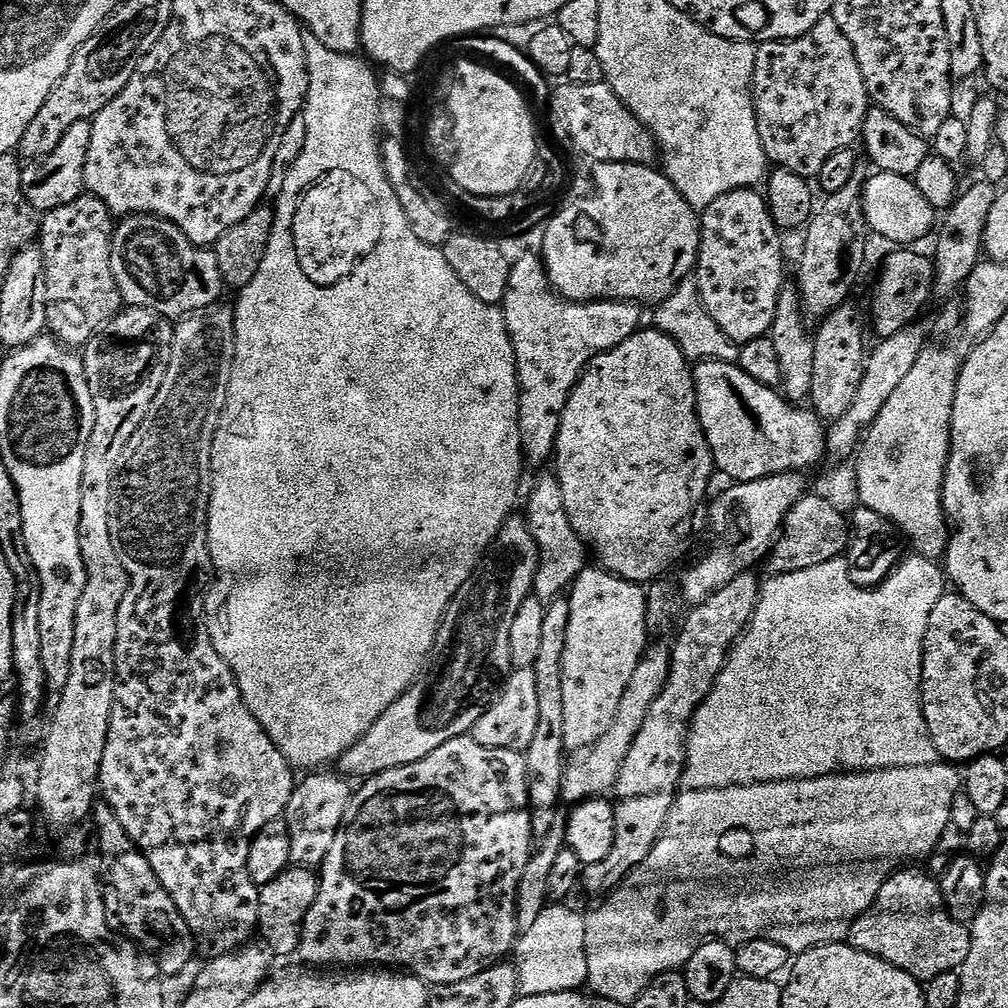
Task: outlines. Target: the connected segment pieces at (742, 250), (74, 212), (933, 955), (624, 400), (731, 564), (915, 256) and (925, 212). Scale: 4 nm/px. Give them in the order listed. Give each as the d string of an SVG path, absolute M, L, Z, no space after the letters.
M739 188L730 194L722 194L722 198L714 198L714 202L710 202L710 206L703 209L702 215L699 217L700 253L696 256L694 279L698 290L702 294L702 302L710 314L710 318L714 318L714 322L718 322L718 330L722 330L722 334L726 334L726 338L737 346L750 342L754 338L768 336L771 333L774 314L778 310L778 298L781 290L786 287L786 280L784 280L784 244L780 241L782 232L776 223L772 221L772 214L765 197L761 193L759 196L758 193L759 191L750 188Z
M91 194L43 213L40 221L38 247L46 262L48 283L47 331L73 350L83 349L122 310L118 282L114 282L114 270L110 266L113 231L112 211L106 202Z
M904 866L893 872L882 890L878 890L870 910L852 923L847 943L890 962L890 966L898 966L898 970L906 970L918 981L929 982L940 974L959 973L966 958L970 958L972 933L950 918L937 877L924 870L919 872L916 866Z
M641 330L626 338L614 350L603 352L588 363L580 381L574 386L570 398L566 402L566 410L560 415L560 429L556 439L554 453L554 475L562 486L562 502L566 502L566 514L570 514L570 526L584 541L589 553L598 559L599 567L613 576L621 576L641 586L656 582L660 576L680 555L688 544L688 535L692 532L692 519L696 516L696 507L704 500L708 492L708 483L714 477L712 451L706 442L706 434L700 425L700 415L696 412L696 382L690 361L678 350L678 346L666 334L655 330Z
M783 472L777 476L767 476L761 480L751 480L745 484L733 483L712 504L712 545L704 552L701 560L696 560L684 572L684 596L689 605L701 604L710 594L714 594L722 586L734 582L744 572L752 572L755 564L765 559L772 549L772 544L780 529L784 526L786 514L809 491L805 477L798 472Z
M892 250L880 268L880 277L876 280L876 289L872 292L872 324L876 327L877 337L880 340L898 334L904 328L915 325L920 316L920 311L928 304L928 299L933 299L936 270L931 259L928 260L916 250Z
M876 172L869 175L864 184L864 220L869 229L876 232L884 240L889 240L892 246L912 246L915 240L920 240L928 231L933 231L938 220L937 209L922 198L918 186L907 176Z

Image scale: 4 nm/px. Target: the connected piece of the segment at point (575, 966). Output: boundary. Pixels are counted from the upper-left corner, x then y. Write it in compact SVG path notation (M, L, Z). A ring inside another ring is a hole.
M549 904L529 930L521 933L514 949L514 963L523 996L573 992L588 983L589 967L586 958L587 917L568 908L566 904Z

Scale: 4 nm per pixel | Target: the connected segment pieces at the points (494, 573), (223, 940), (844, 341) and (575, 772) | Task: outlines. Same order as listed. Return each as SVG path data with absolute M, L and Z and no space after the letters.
M510 516L503 524L499 543L480 561L476 573L450 602L436 635L430 663L422 675L404 691L398 702L394 702L394 706L390 706L390 710L386 710L386 714L382 714L382 718L378 718L378 722L374 722L374 726L370 726L366 735L340 757L338 767L345 777L377 776L386 770L394 770L398 766L406 766L426 758L426 754L438 750L438 746L450 742L455 736L469 735L478 718L486 714L488 707L500 695L505 682L514 671L510 662L510 622L514 622L518 606L522 606L522 602L533 595L532 583L540 564L540 552L528 530L527 521L518 516Z
M217 302L211 308L203 308L185 316L175 325L172 334L172 353L170 366L166 370L166 378L162 378L162 386L158 394L154 394L154 402L150 402L150 410L146 410L146 418L142 418L142 426L134 430L134 438L128 443L128 455L124 457L118 487L114 497L114 535L120 549L120 557L128 571L128 589L122 598L122 606L118 610L118 642L116 643L116 697L114 710L110 718L110 730L106 738L106 754L102 754L102 770L100 771L100 792L103 803L109 804L118 814L118 822L126 826L126 834L146 854L146 862L158 874L158 882L166 886L166 894L174 898L174 906L182 910L182 918L186 918L186 926L190 926L192 936L196 939L197 949L201 953L225 954L235 952L245 947L248 940L257 931L258 902L260 888L250 878L248 859L252 839L266 826L266 822L274 822L283 817L284 811L292 797L292 792L298 783L294 769L288 759L274 746L270 734L262 730L258 718L246 706L240 685L236 683L236 675L230 666L218 654L214 642L208 633L208 622L204 619L204 597L210 584L210 573L214 568L212 545L208 539L208 507L212 497L212 443L216 437L216 427L220 424L220 416L226 406L228 387L232 364L236 361L236 310L235 307Z
M851 303L838 306L823 320L814 332L814 382L810 386L810 407L821 420L831 422L842 418L854 404L854 394L864 377L864 328L856 317Z
M656 646L649 647L638 670L634 670L634 678L630 678L630 686L626 690L626 694L622 694L620 709L610 730L598 742L589 745L579 754L573 755L576 756L573 760L571 757L567 761L560 795L560 799L565 805L575 806L584 803L585 800L604 798L615 789L618 774L622 770L622 762L626 762L626 754L630 754L630 746L634 742L638 730L642 730L642 722L646 718L650 706L654 706L654 698L658 698L658 694L662 694L668 681L668 671L671 665L670 652L667 647L665 649L656 648Z

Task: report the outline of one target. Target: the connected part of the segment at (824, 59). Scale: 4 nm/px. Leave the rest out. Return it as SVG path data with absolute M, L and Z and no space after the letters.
M830 14L823 16L810 31L797 40L770 40L761 43L756 49L754 58L754 74L752 75L752 105L756 108L756 122L758 124L758 138L762 138L762 146L768 155L769 165L777 169L792 172L803 177L808 182L814 181L816 175L835 158L839 152L844 152L852 143L860 140L860 131L870 107L866 82L862 82L862 70L858 70L858 60L854 58L854 46L850 46L850 38L842 34L838 22Z

